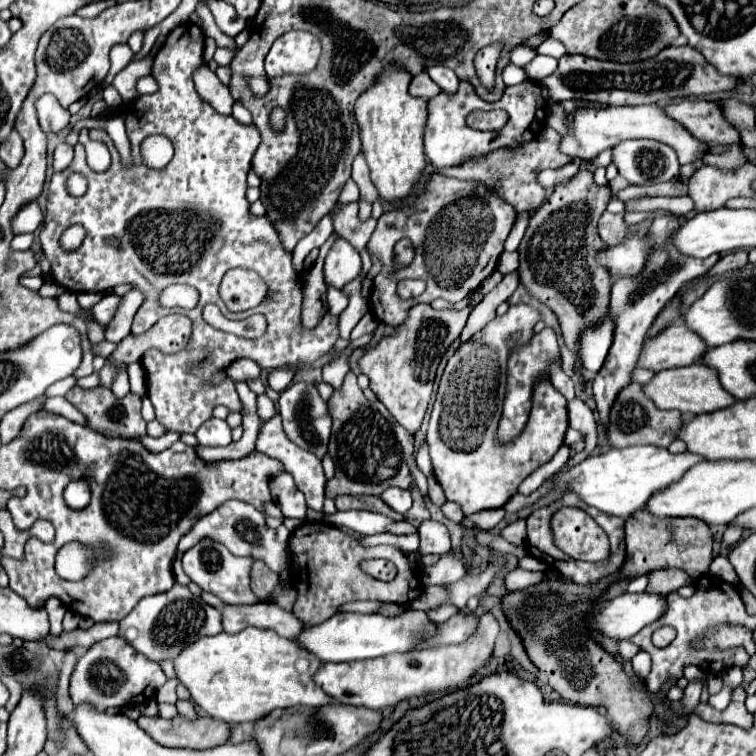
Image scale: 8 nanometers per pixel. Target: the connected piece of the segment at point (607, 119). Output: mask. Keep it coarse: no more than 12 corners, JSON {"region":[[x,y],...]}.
{"region":[[655,105],[567,113],[561,153],[589,161],[655,139],[687,165],[707,153]]}

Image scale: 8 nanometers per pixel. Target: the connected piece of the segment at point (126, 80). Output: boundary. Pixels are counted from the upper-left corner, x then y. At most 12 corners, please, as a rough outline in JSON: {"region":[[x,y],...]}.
{"region":[[151,55],[129,63],[111,85],[125,101],[139,97],[135,85],[151,73]]}

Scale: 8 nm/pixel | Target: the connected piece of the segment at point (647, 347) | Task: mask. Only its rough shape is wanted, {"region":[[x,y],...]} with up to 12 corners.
{"region":[[685,325],[647,337],[637,367],[701,363],[707,345]]}

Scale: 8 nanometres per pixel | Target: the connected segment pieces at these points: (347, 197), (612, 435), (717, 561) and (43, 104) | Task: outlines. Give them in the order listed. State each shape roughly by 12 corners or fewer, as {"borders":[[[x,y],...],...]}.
{"borders":[[[350,178],[341,191],[339,201],[359,199],[359,187]],[[639,383],[611,409],[609,443],[669,447],[681,413],[661,411]],[[725,555],[713,559],[709,573],[739,585],[737,573]],[[51,93],[35,101],[37,119],[45,133],[59,133],[71,113]]]}

